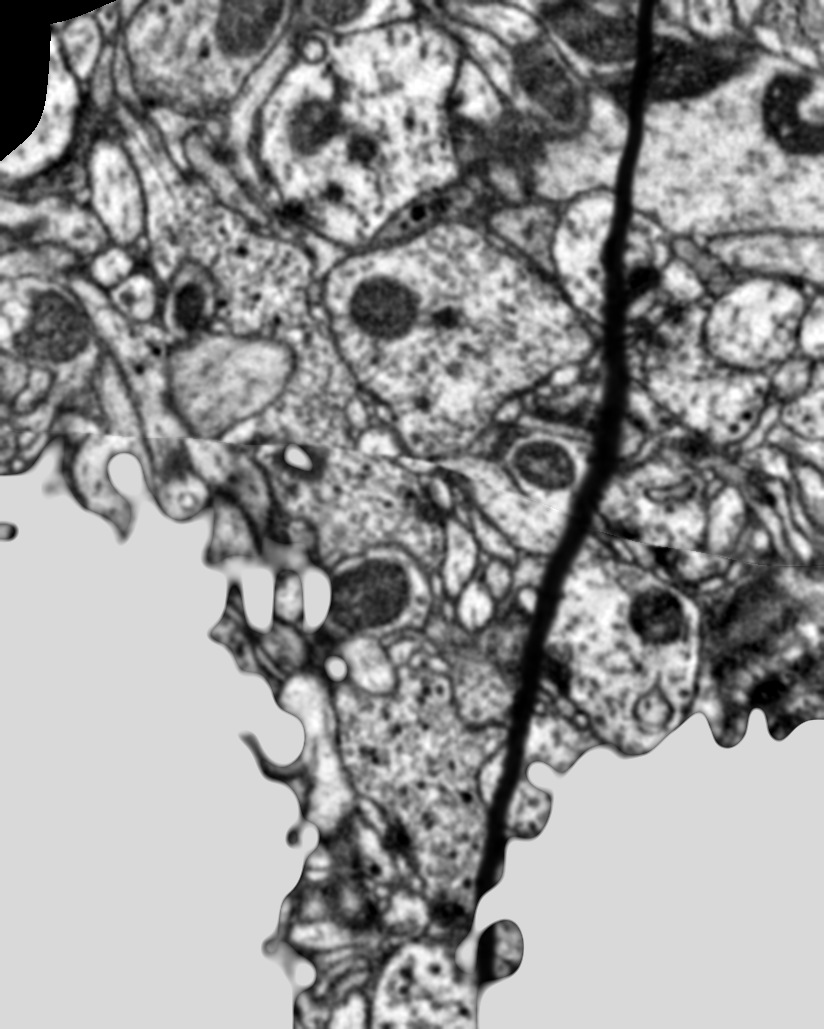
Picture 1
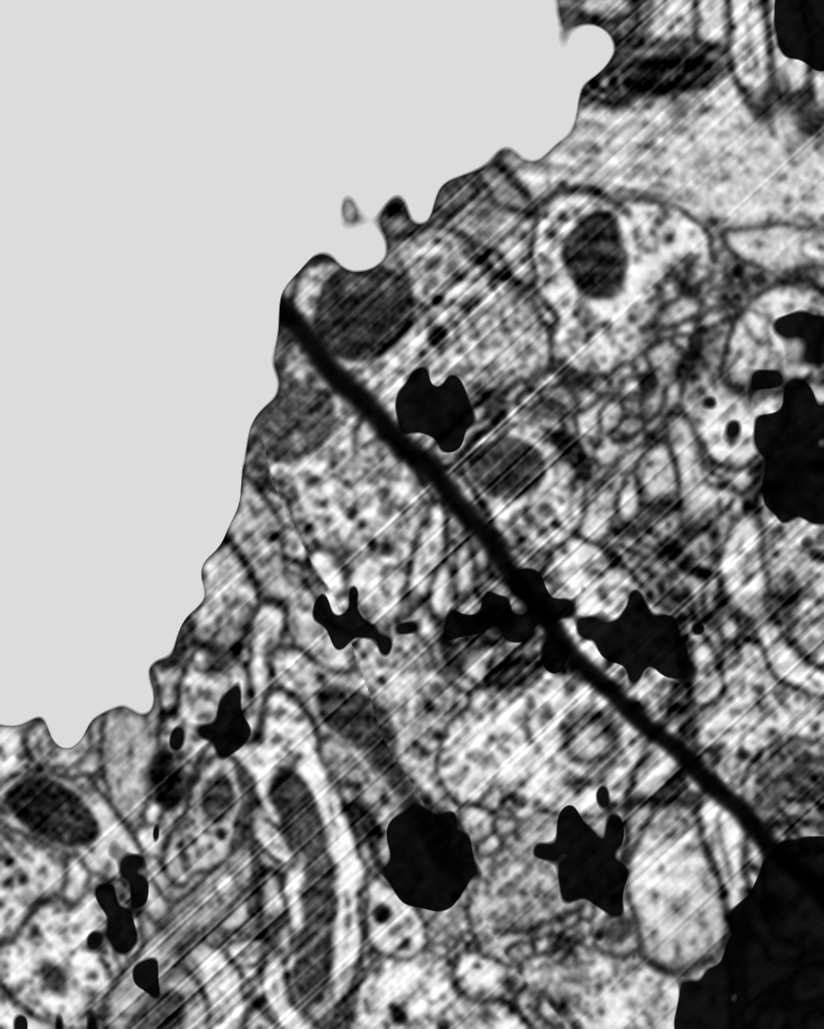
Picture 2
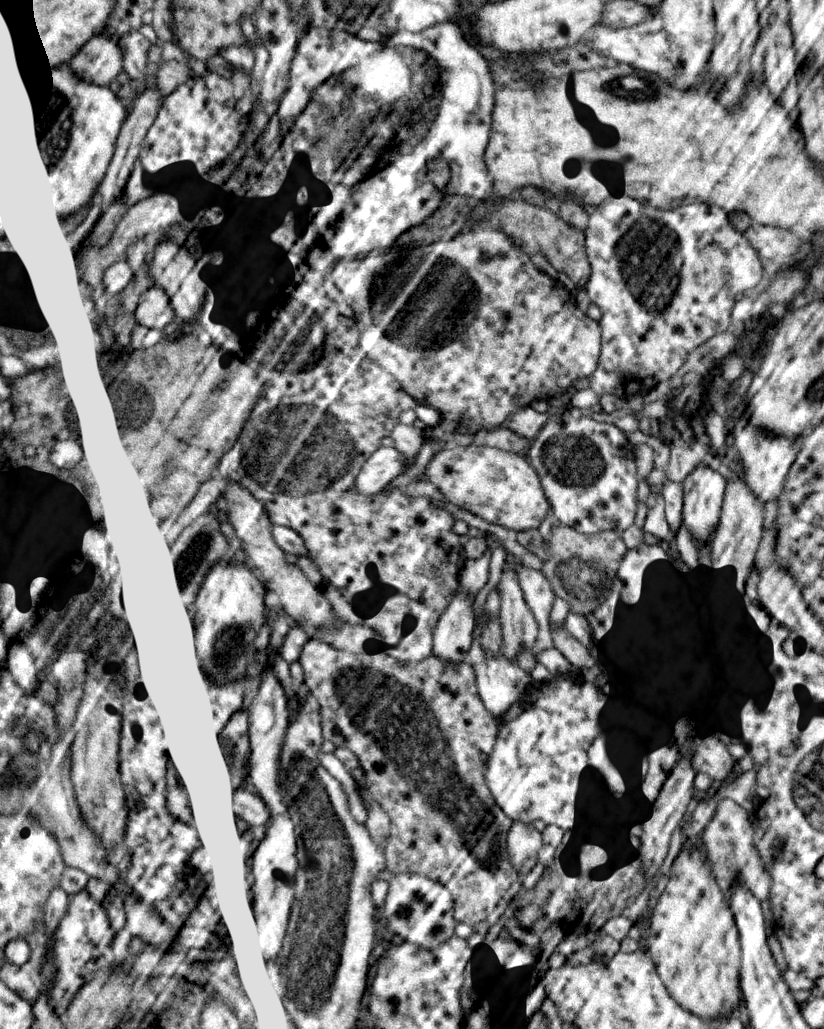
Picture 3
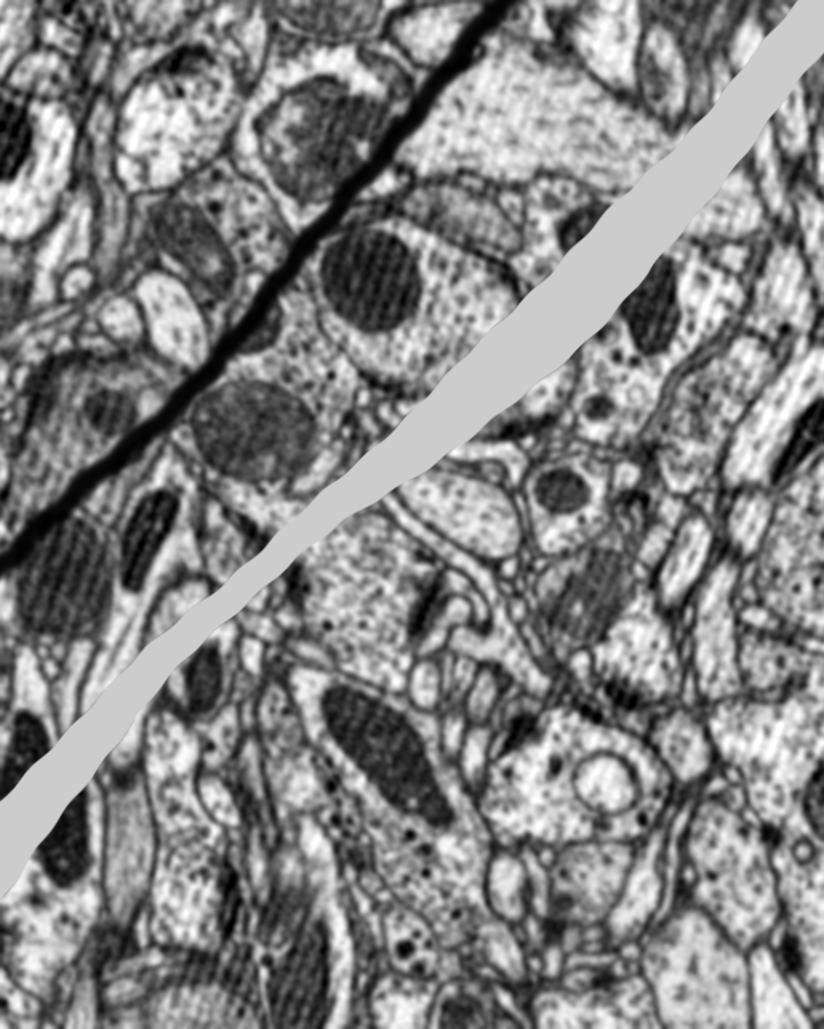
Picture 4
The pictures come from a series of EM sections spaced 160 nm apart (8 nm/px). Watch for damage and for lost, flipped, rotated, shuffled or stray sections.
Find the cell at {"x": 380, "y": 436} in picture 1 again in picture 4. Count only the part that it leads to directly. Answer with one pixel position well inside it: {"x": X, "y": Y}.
{"x": 316, "y": 477}

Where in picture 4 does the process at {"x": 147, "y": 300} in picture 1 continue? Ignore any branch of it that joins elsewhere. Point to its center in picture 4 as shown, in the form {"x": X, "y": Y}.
{"x": 120, "y": 319}

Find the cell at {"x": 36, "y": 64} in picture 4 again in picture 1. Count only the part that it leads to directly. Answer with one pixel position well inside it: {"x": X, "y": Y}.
{"x": 82, "y": 40}

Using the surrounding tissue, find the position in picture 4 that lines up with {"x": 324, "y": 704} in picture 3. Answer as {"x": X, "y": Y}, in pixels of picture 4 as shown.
{"x": 300, "y": 715}

